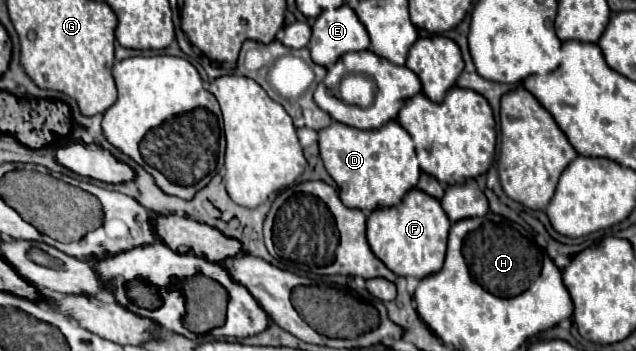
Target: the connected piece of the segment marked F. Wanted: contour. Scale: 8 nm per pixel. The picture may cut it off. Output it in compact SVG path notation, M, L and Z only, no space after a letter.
M411 189L403 197L403 201L395 207L379 207L369 213L367 217L367 241L371 245L371 251L397 275L403 277L415 277L423 279L443 267L445 259L445 247L447 247L447 233L451 228L449 217L445 217L445 211L441 209L441 203L435 197L429 197L427 193L421 193L421 189Z

